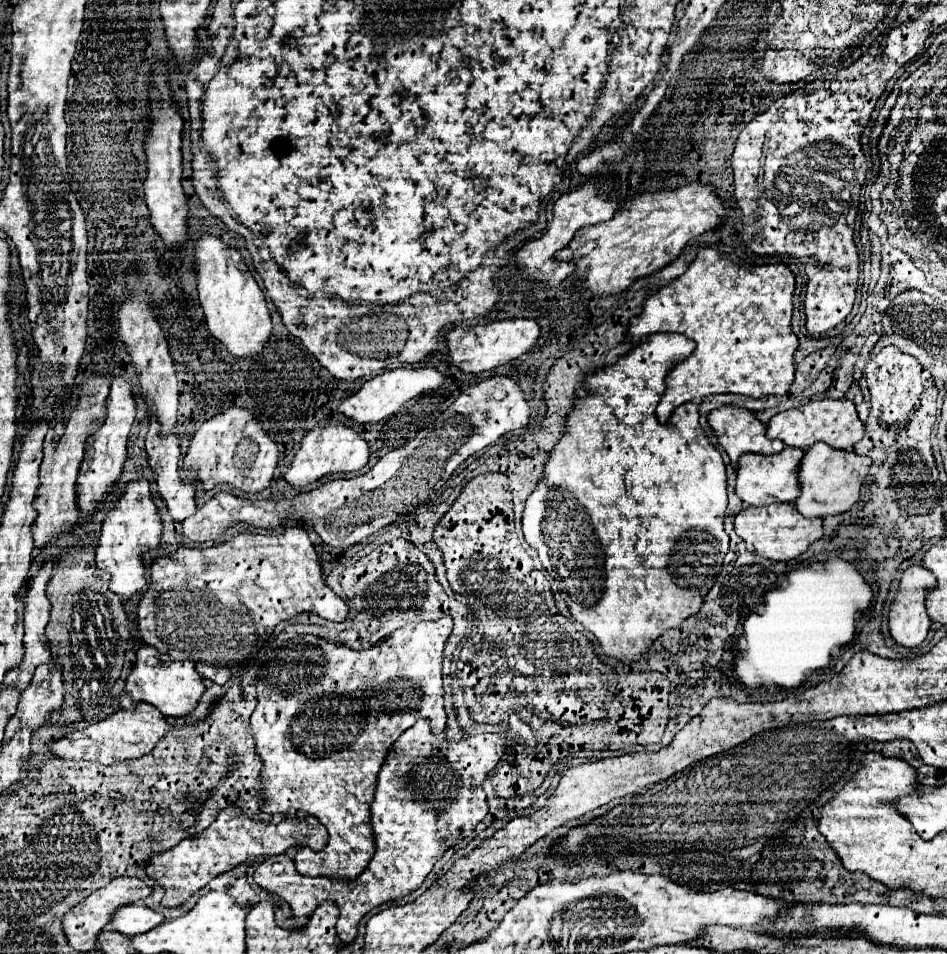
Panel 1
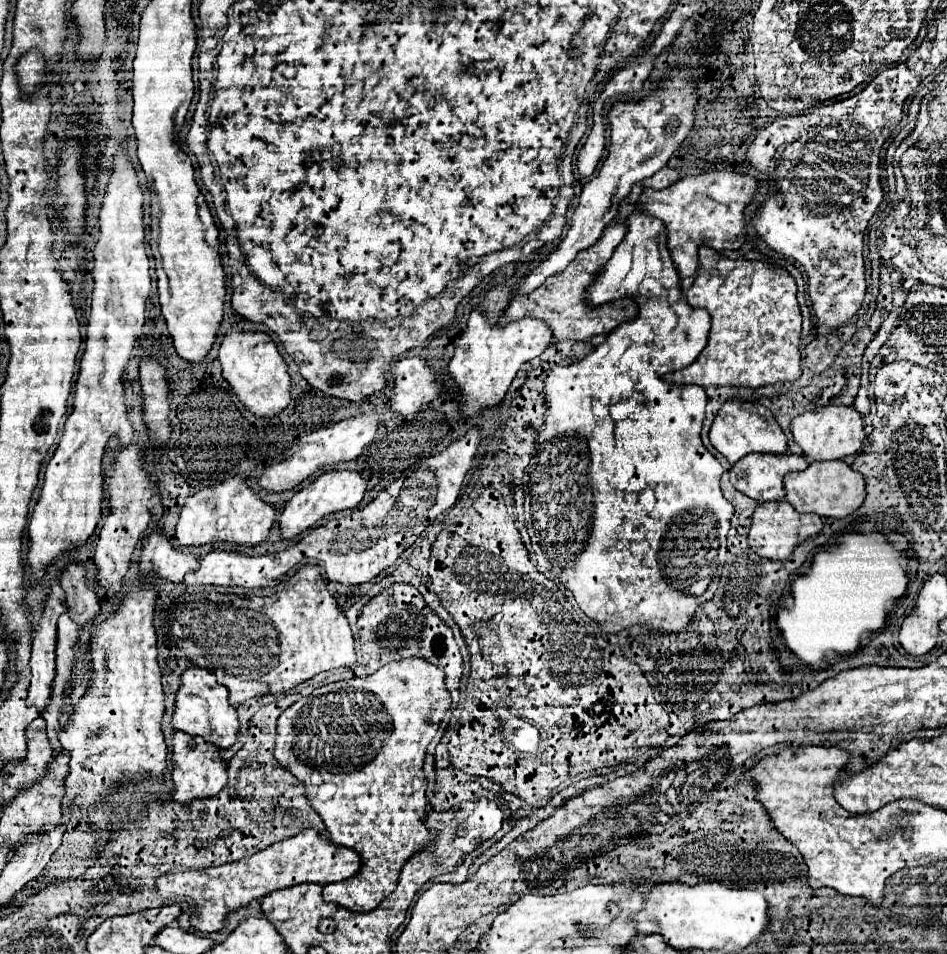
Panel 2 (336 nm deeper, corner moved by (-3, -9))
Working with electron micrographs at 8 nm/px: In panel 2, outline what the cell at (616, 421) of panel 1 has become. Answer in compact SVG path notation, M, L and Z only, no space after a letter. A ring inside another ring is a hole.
M639 211L631 213L627 217L627 233L625 239L619 243L615 249L613 257L607 261L607 265L599 271L599 277L587 287L587 305L599 307L609 301L617 301L623 297L633 297L639 313L635 319L621 323L607 339L585 359L573 363L571 367L553 367L547 377L545 377L545 405L547 405L547 417L543 423L543 429L539 429L537 435L537 445L531 455L531 461L525 469L527 481L523 481L523 491L525 491L525 521L527 521L527 531L531 537L533 551L539 559L539 567L549 569L563 581L563 585L573 593L577 605L581 611L591 617L593 621L599 623L599 627L605 633L617 633L621 629L629 629L633 625L643 625L651 629L663 629L667 633L681 631L689 625L695 609L709 601L719 585L719 573L725 565L725 537L731 527L731 517L733 517L733 505L723 497L719 489L719 481L723 475L721 463L703 447L701 443L701 425L705 419L705 405L707 405L707 395L705 389L699 385L671 385L667 381L661 381L665 373L673 373L677 369L683 369L691 365L703 347L707 345L707 335L711 327L711 317L705 309L691 309L687 305L687 299L681 291L679 283L679 273L673 265L671 253L667 249L667 231L663 221L643 215Z

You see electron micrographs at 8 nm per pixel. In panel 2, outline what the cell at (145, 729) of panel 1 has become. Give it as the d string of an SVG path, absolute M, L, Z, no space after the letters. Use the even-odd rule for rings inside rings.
M177 731L173 737L172 763L173 781L175 781L173 801L187 805L193 799L215 797L227 785L227 765L223 763L219 749L209 745L201 737L193 737L193 735Z

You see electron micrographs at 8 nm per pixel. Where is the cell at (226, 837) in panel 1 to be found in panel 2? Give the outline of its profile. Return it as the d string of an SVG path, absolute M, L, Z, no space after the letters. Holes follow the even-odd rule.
M305 829L303 833L291 839L275 843L235 863L201 869L201 871L173 871L169 875L161 875L157 879L157 889L163 899L171 899L175 895L185 895L193 899L201 911L199 915L191 917L191 925L201 933L215 933L223 929L225 917L229 913L247 907L251 901L257 901L277 889L285 889L301 883L329 885L357 875L359 869L361 869L361 859L357 851L335 845L313 829Z

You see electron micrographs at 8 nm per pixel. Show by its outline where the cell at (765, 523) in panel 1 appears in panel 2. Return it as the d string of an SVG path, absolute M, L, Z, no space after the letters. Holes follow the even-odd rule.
M787 501L761 503L753 513L753 525L749 531L749 547L765 559L785 561L797 545L801 545L803 541L807 541L811 537L817 537L821 533L821 529L823 529L823 521L819 515L799 513Z

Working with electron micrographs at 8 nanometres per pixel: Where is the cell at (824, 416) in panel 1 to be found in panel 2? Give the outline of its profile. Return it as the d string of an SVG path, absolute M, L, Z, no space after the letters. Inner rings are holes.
M841 405L817 407L813 411L805 411L803 415L797 415L791 421L791 433L795 437L795 443L803 449L803 455L809 463L855 455L861 451L865 441L863 417L853 407L841 407Z

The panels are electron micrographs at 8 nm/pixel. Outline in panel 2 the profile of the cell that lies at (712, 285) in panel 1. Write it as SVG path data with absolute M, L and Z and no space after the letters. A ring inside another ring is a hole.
M699 247L699 271L687 291L687 301L691 307L701 307L711 313L711 333L709 343L695 359L691 367L671 373L673 383L695 383L701 387L707 385L745 385L761 387L777 381L795 381L801 377L801 311L797 305L797 285L793 277L777 265L766 261L741 260L733 261L723 257L711 247Z

